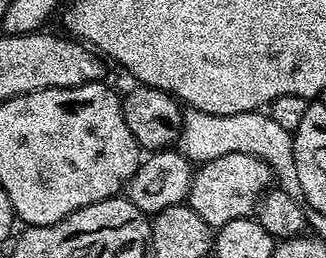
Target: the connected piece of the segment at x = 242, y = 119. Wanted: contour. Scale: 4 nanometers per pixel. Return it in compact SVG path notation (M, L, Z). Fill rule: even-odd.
M192 109L186 110L176 146L181 154L197 165L215 161L215 157L227 157L227 153L247 153L251 157L259 157L273 172L280 190L286 191L299 201L305 198L303 185L299 185L299 173L295 173L293 132L283 129L283 125L277 124L264 110L244 111L234 115L212 115Z

